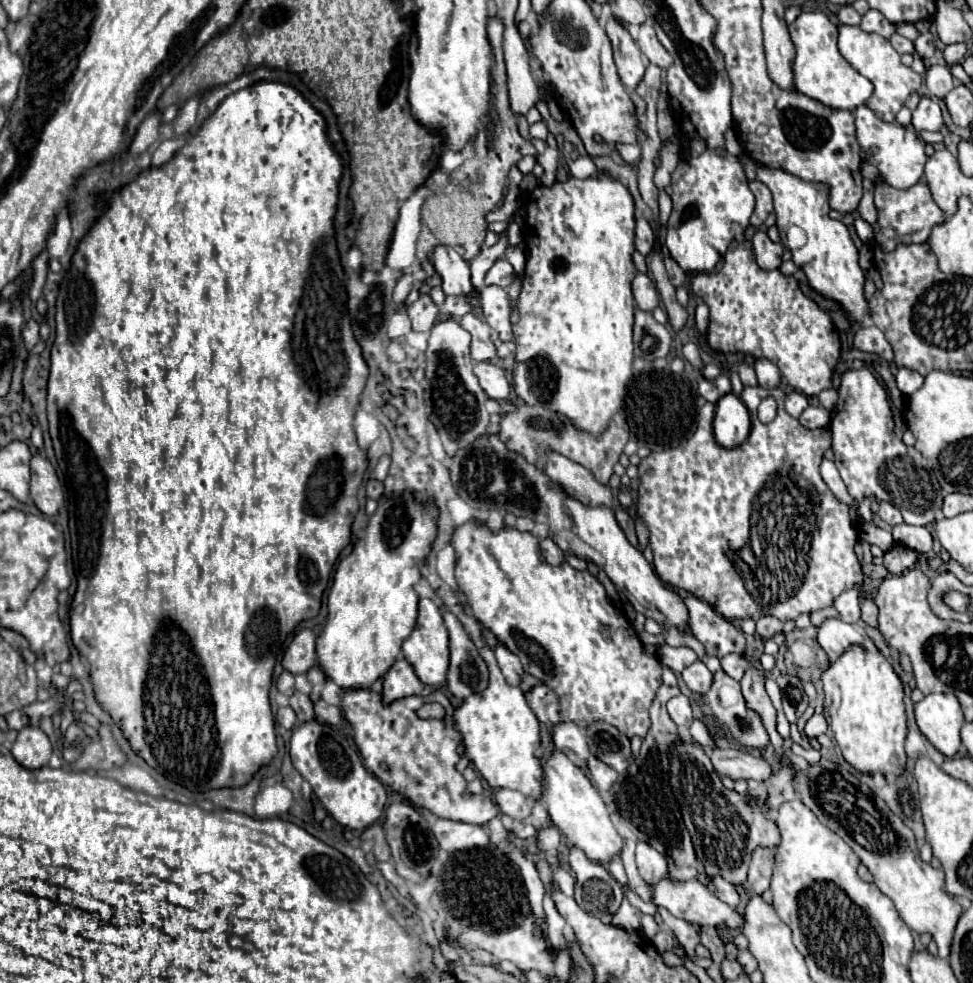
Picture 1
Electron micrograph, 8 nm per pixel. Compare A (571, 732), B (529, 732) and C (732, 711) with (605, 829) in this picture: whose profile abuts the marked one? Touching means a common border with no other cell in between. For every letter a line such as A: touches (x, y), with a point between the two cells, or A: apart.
A: touches (570, 758)
B: touches (543, 779)
C: apart

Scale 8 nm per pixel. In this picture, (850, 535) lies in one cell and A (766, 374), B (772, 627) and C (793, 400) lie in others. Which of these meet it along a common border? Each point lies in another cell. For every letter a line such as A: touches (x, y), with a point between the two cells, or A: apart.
A: touches (767, 388)
B: touches (771, 615)
C: touches (786, 409)

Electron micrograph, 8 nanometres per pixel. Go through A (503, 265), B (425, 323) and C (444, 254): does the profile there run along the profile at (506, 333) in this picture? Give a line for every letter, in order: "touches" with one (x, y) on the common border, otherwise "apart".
A: touches (497, 285)
B: apart
C: touches (479, 303)

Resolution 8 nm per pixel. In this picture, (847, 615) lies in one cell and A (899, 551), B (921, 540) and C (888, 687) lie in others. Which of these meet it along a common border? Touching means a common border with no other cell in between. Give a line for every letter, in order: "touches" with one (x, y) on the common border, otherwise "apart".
A: apart
B: apart
C: apart

